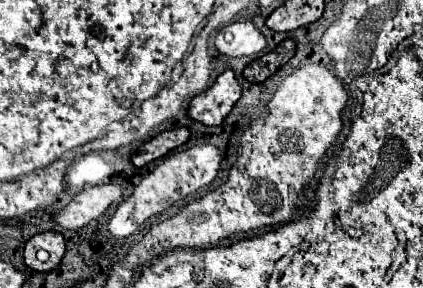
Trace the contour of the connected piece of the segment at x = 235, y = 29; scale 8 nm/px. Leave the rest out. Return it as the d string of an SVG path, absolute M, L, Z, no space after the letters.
M245 20L223 26L215 38L215 46L221 54L235 58L235 56L251 56L261 52L267 46L267 40L253 22Z

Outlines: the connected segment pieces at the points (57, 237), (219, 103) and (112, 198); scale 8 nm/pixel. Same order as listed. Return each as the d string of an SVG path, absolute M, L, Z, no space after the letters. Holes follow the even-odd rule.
M41 232L41 234L35 234L33 238L29 238L27 246L25 246L25 264L37 272L49 272L53 270L61 258L65 254L65 238L61 232ZM39 248L45 248L49 252L49 260L47 262L39 262L35 258L37 250Z
M229 68L215 80L215 84L209 90L197 94L191 100L189 116L207 126L217 126L231 112L231 108L241 98L241 94L243 88L237 82L235 72Z
M113 182L85 188L63 208L63 212L57 216L57 222L71 230L83 228L91 220L99 218L113 202L121 200L121 196L121 186Z

